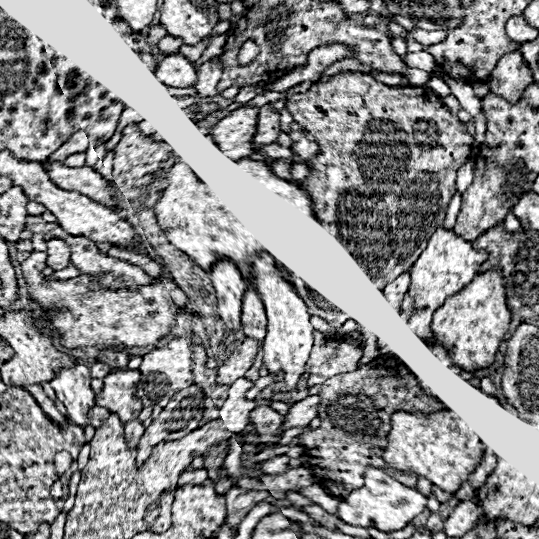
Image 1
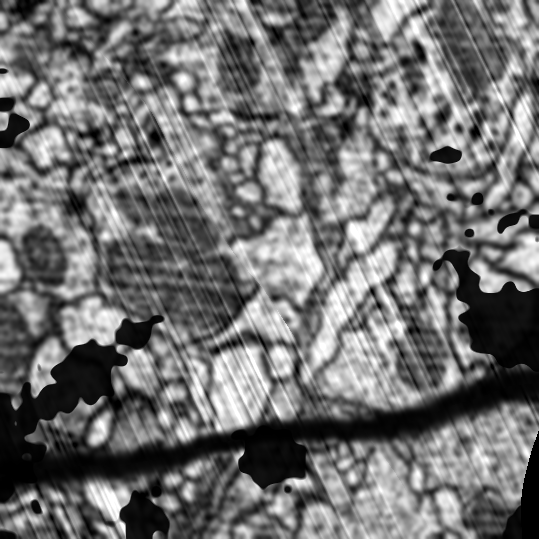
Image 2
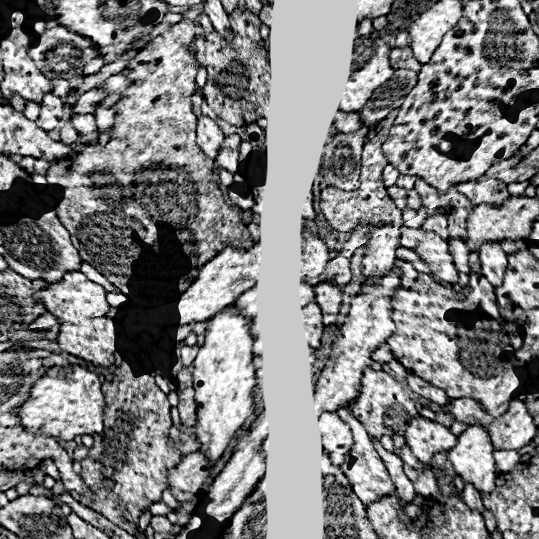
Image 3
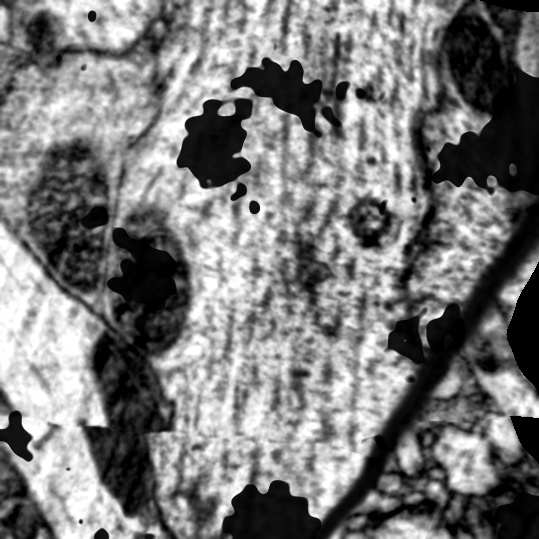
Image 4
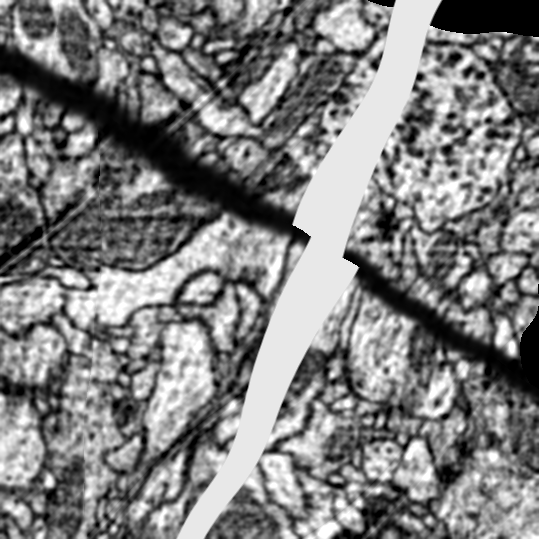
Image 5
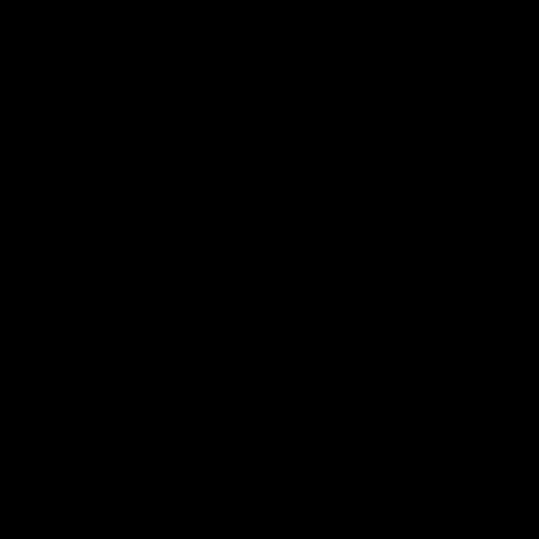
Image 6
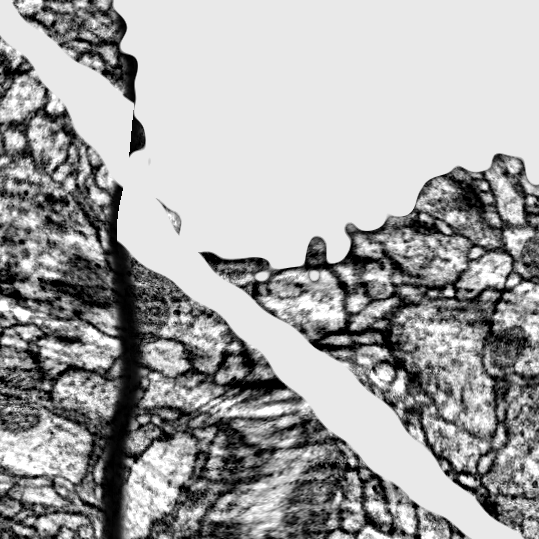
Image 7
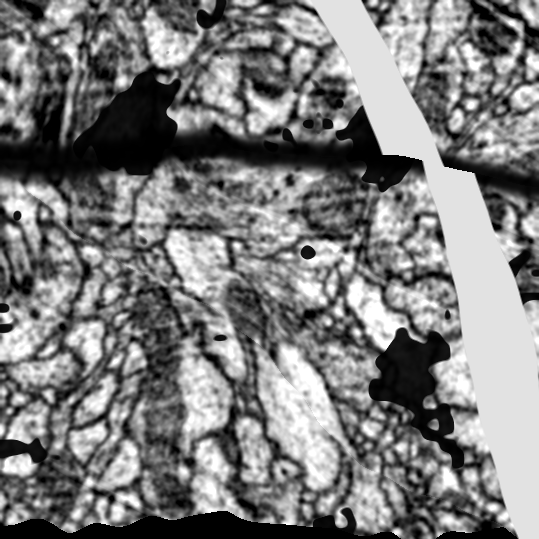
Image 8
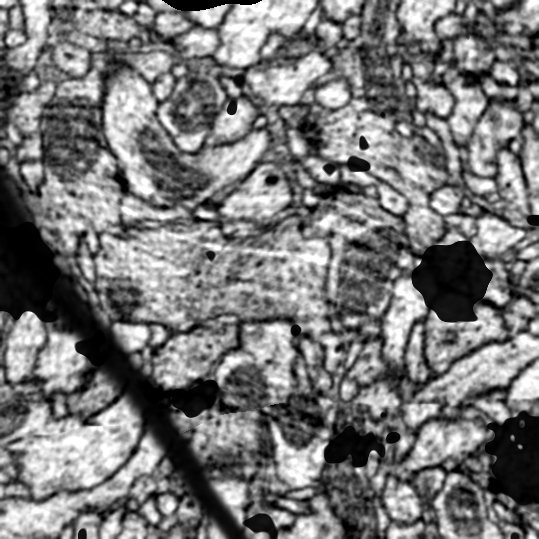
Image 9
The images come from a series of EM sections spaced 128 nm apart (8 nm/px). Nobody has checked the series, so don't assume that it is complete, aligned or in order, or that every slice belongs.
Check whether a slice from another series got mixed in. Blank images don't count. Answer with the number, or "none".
4

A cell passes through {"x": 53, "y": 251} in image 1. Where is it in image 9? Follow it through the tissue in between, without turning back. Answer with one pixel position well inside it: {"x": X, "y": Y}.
{"x": 371, "y": 251}

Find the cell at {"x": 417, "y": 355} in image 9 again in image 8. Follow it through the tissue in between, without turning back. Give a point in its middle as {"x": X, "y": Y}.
{"x": 12, "y": 241}

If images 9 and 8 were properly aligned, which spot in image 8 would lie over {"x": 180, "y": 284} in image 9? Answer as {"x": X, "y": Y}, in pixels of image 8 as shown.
{"x": 275, "y": 202}

